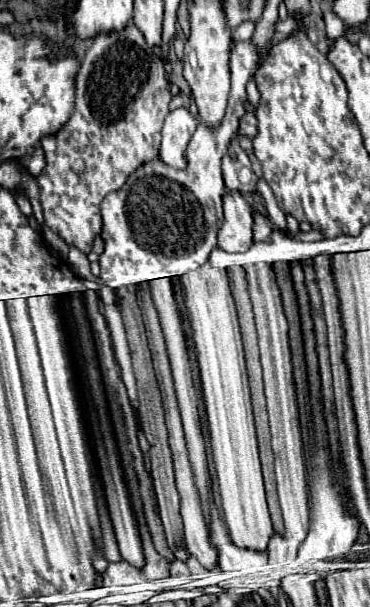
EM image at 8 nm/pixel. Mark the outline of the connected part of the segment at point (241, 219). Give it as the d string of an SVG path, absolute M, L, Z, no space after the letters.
M239 192L223 196L225 220L217 234L217 246L225 252L245 252L251 248L251 206Z

